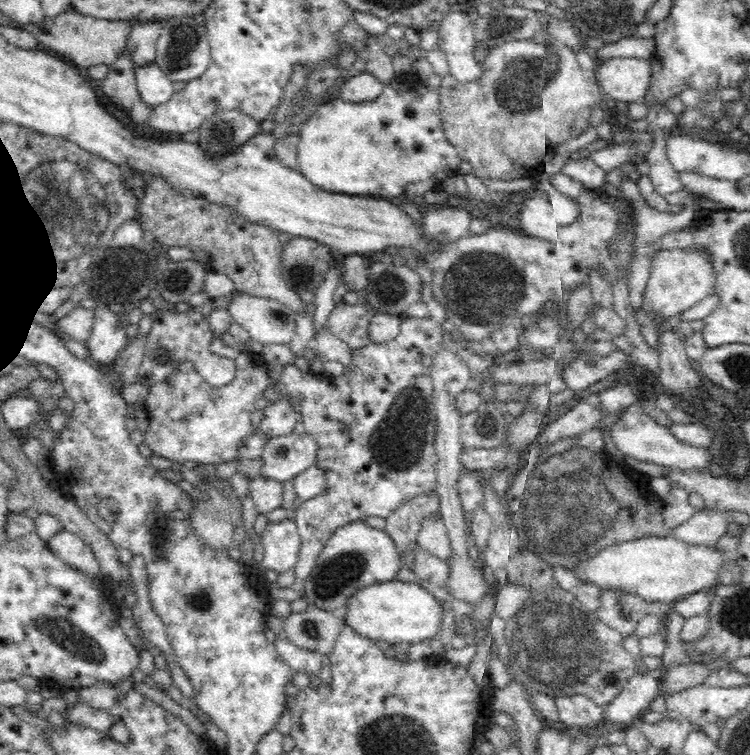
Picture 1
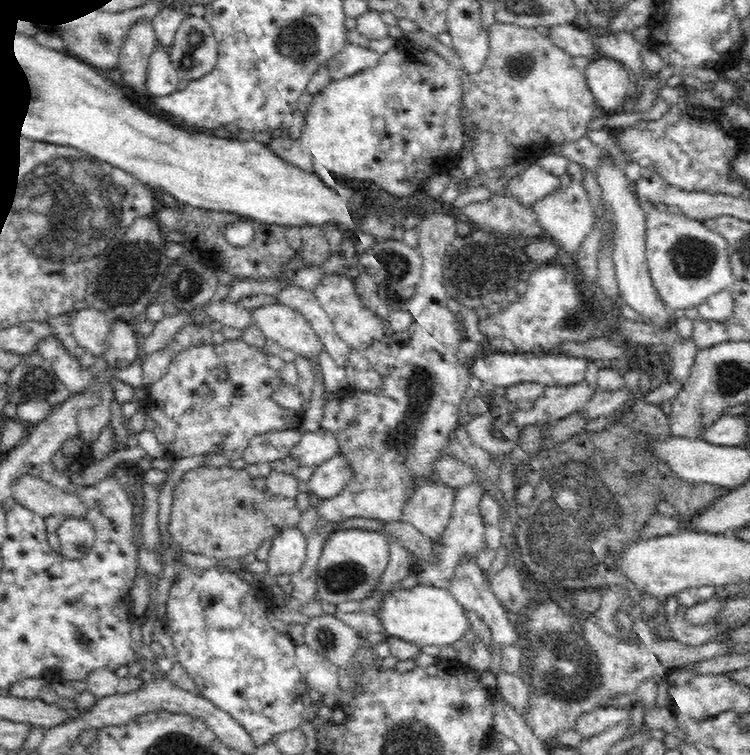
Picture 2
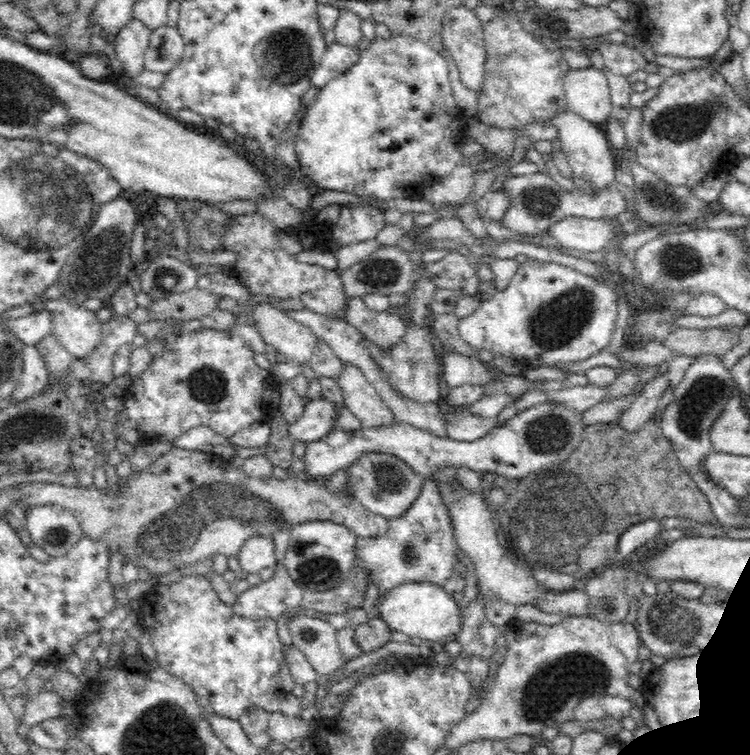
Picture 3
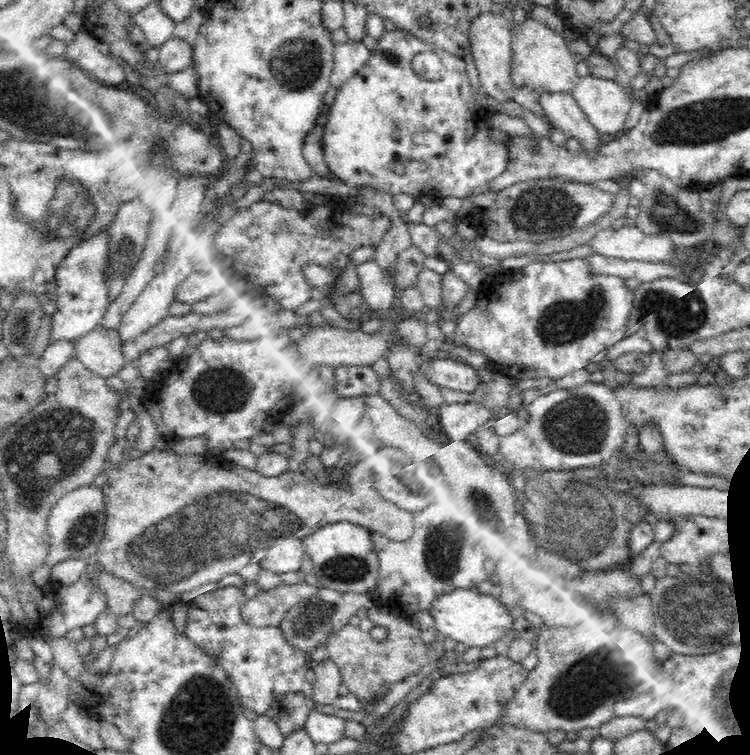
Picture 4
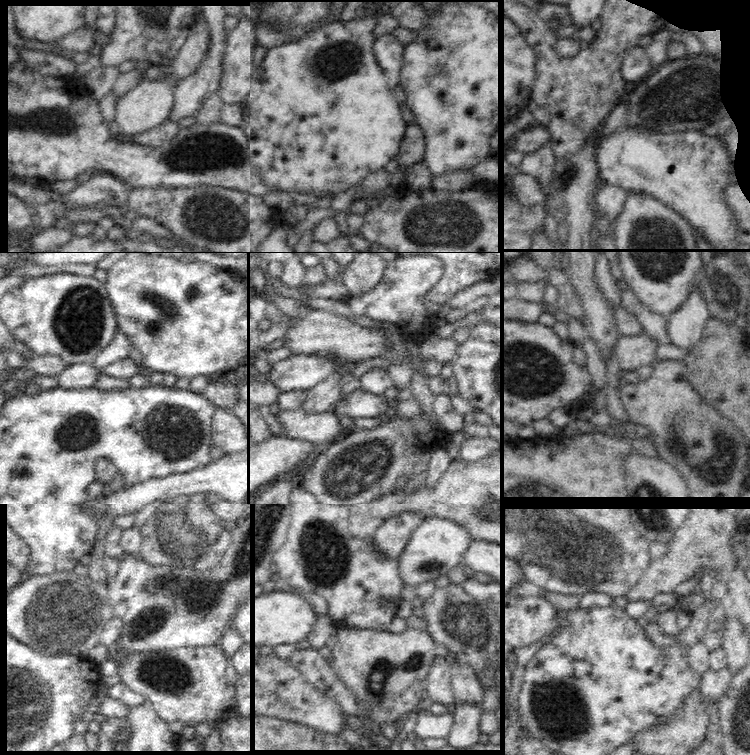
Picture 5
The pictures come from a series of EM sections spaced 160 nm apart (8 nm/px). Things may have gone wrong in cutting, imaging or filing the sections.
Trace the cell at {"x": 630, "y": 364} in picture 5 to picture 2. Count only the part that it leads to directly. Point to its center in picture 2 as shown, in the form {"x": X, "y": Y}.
{"x": 90, "y": 328}

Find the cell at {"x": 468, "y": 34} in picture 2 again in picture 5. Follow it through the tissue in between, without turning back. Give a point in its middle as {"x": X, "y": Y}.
{"x": 241, "y": 71}

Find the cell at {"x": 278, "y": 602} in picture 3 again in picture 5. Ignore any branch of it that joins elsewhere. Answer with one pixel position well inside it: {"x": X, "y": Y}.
{"x": 523, "y": 621}

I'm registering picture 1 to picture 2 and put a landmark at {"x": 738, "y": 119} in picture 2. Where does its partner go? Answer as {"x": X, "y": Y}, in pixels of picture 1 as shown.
{"x": 745, "y": 120}

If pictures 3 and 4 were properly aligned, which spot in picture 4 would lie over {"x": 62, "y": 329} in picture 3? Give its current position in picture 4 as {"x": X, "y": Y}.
{"x": 78, "y": 335}

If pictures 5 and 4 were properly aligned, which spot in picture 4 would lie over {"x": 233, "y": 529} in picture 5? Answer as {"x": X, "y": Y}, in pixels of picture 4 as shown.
{"x": 527, "y": 525}

